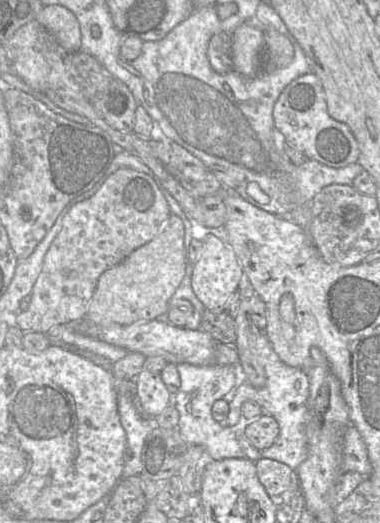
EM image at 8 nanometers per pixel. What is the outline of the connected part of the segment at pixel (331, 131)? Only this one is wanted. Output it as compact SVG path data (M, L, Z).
M313 72L299 76L283 89L273 107L273 121L280 141L292 145L308 160L332 168L358 161L359 146L353 133L346 124L336 121L327 112L323 86Z

